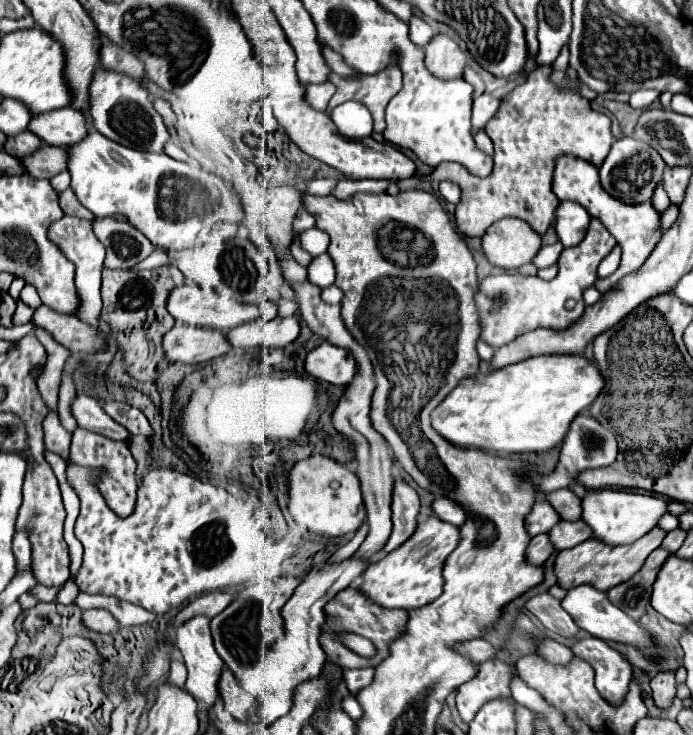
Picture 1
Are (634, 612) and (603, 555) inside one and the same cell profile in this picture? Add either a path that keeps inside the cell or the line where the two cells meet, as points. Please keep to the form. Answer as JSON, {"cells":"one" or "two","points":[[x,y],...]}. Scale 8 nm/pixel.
{"cells":"two","points":[[607,593],[611,588],[627,582],[627,580],[630,580],[637,574],[643,567],[647,556],[649,556]]}

